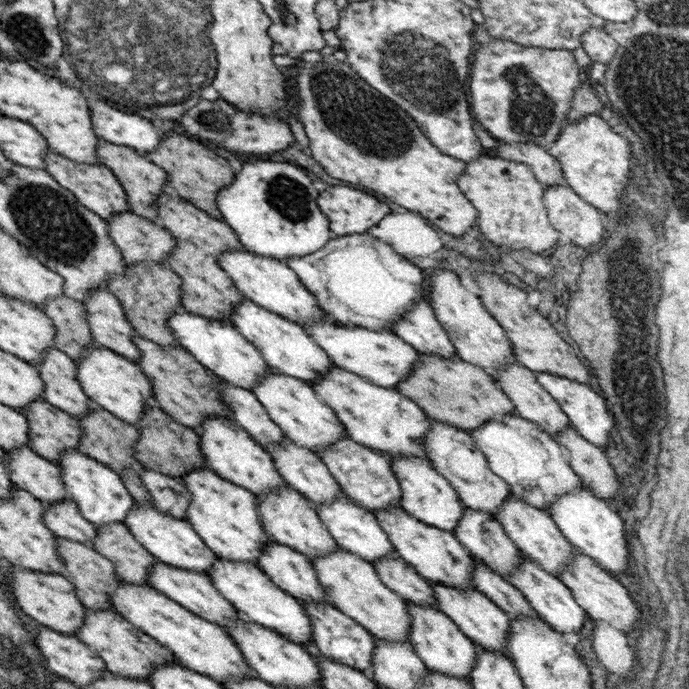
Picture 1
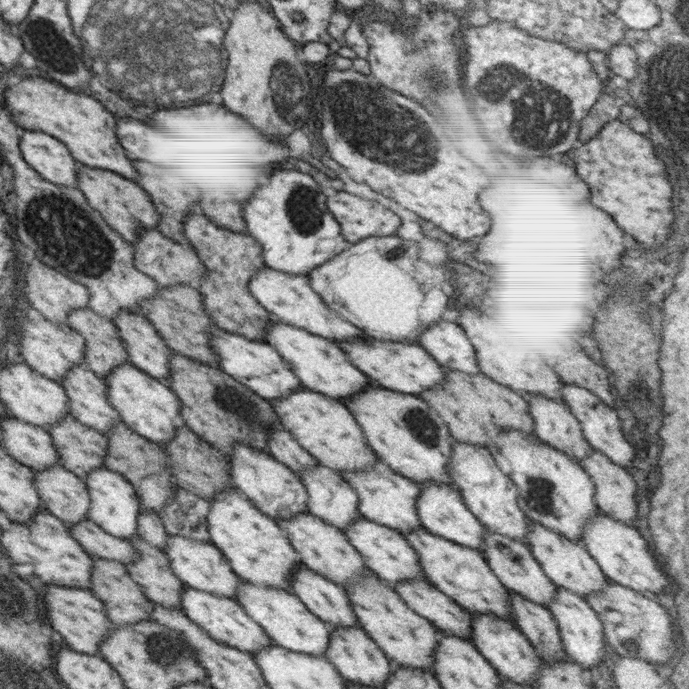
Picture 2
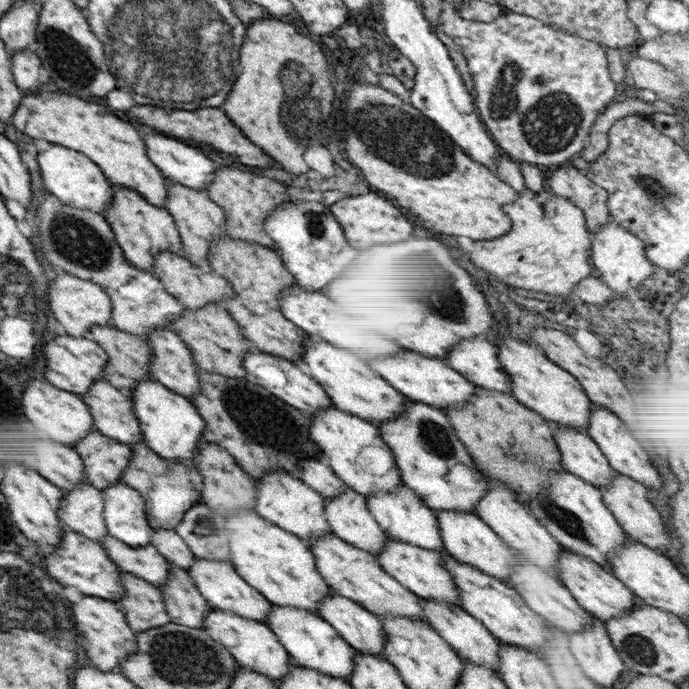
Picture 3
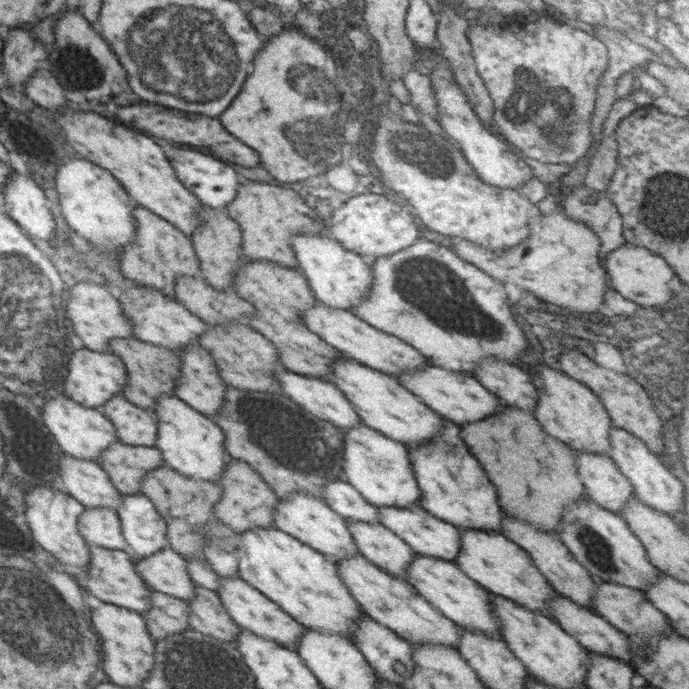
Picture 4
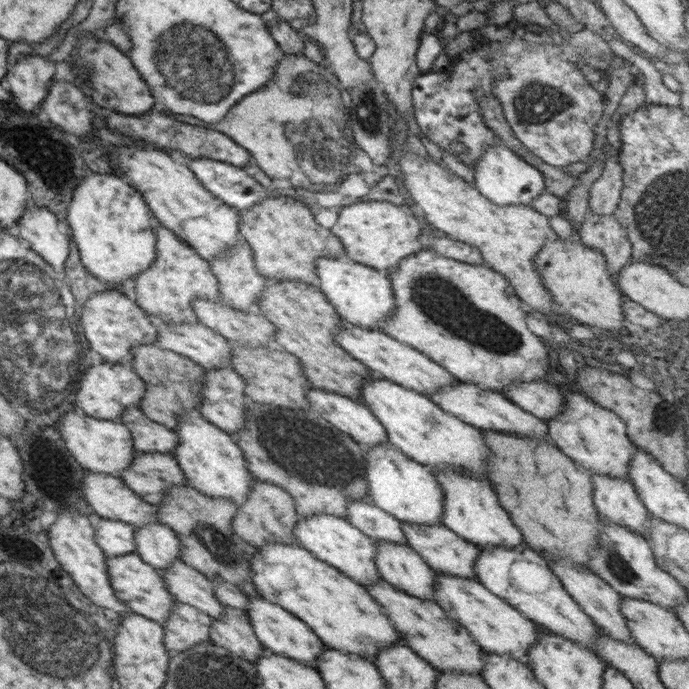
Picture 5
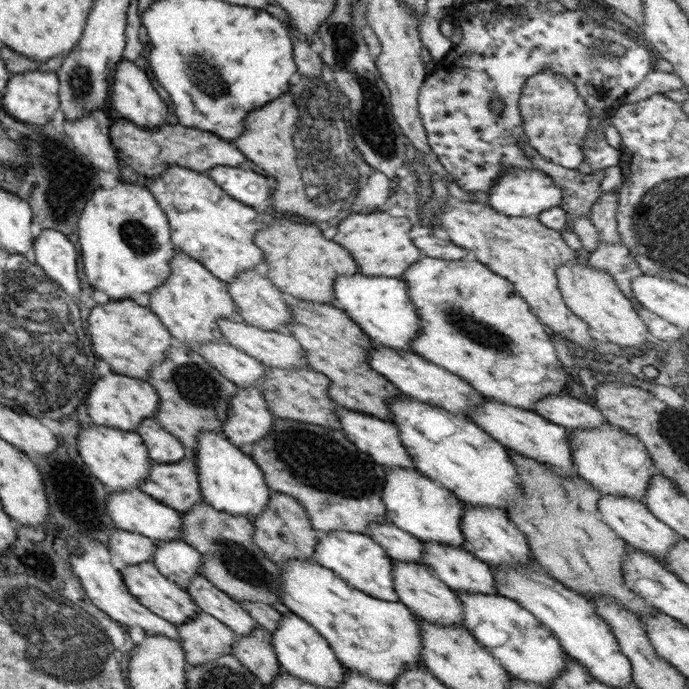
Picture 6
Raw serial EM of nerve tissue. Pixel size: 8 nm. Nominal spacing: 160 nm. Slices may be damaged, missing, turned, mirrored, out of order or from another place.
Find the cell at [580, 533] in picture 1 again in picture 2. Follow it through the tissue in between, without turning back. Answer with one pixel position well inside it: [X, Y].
[624, 556]

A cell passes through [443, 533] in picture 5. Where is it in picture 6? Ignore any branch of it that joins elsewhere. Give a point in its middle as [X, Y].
[460, 570]

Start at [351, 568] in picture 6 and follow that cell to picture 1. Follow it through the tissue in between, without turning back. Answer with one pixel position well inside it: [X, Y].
[229, 450]

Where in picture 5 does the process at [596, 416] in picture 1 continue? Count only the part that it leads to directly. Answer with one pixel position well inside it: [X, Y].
[664, 496]

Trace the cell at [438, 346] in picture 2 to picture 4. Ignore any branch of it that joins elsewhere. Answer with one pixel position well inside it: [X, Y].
[514, 387]

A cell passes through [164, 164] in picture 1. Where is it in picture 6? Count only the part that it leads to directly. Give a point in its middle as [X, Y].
[301, 263]

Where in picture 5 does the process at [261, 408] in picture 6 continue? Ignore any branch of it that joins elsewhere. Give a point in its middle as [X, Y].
[223, 403]

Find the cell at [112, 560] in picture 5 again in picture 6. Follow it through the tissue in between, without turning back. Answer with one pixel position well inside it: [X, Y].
[156, 593]

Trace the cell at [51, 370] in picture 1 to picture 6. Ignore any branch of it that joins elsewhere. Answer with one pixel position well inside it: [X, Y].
[161, 446]

